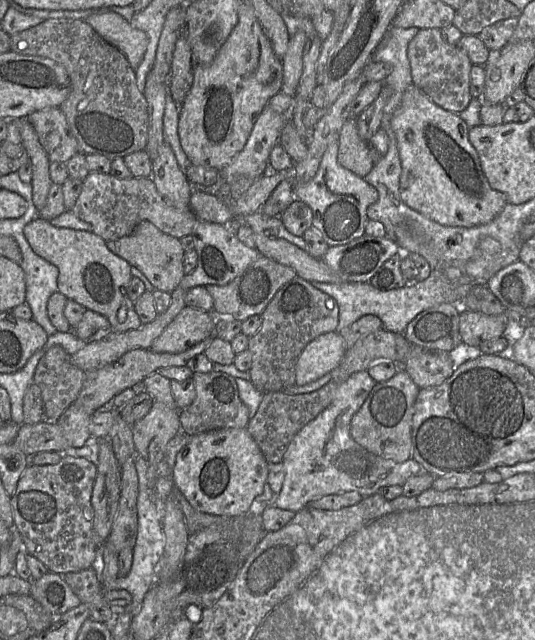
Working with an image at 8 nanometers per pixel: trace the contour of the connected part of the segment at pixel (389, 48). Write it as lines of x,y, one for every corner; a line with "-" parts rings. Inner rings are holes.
391,26
378,48
371,57
373,62
388,63
392,71
383,82
389,88
389,96
392,93
391,83
401,82
401,78
407,79
406,85
412,84
411,67
408,58
408,45
417,34
419,28
400,28

